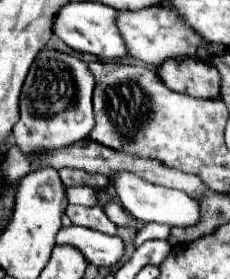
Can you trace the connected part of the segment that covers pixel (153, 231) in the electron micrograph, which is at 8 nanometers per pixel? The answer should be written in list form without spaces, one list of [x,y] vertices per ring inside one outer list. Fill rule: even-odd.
[[[147,224],[143,226],[137,236],[135,236],[135,246],[141,246],[145,240],[153,240],[153,238],[161,238],[167,240],[169,238],[169,226],[161,226],[161,224]]]

